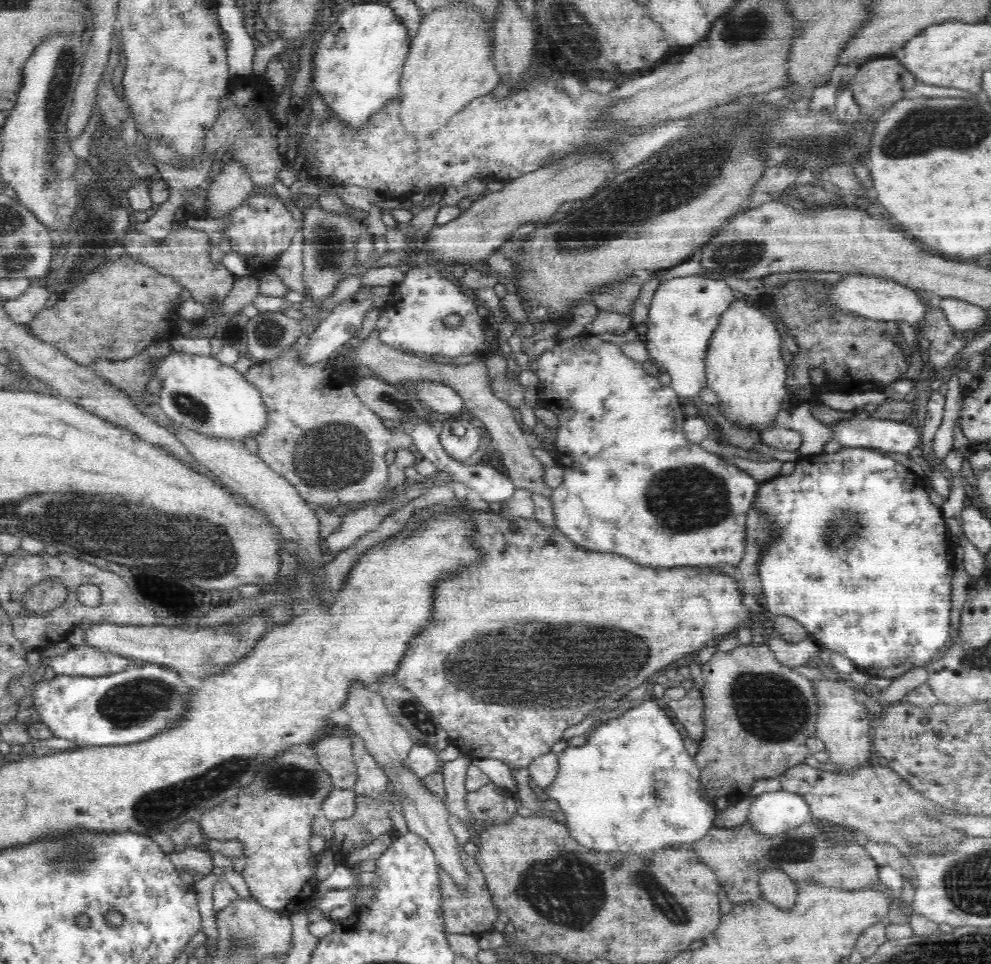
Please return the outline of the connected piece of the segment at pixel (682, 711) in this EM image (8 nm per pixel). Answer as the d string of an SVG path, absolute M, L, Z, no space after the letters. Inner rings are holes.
M692 689L687 692L681 700L670 701L667 704L670 712L676 716L676 720L684 725L688 736L700 742L705 734L705 725L703 724L704 700L700 690Z

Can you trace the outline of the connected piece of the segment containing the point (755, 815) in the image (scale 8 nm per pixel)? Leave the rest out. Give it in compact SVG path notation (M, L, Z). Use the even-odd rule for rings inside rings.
M781 789L753 798L747 822L759 835L778 836L814 820L810 814L810 807L802 795Z

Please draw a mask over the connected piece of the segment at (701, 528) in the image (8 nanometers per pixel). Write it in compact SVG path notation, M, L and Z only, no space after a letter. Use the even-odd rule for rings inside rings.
M594 334L577 335L574 338L556 342L556 346L553 346L552 350L540 355L540 358L536 360L536 366L532 366L532 369L540 379L537 406L552 410L560 420L553 451L555 464L561 466L563 470L563 480L558 488L553 489L550 499L554 509L554 526L563 535L566 535L572 544L590 552L610 552L628 556L628 560L642 564L642 566L672 568L672 566L739 565L747 548L746 514L752 506L760 482L742 469L723 460L719 455L712 454L696 443L688 441L683 429L683 422L688 417L687 409L682 406L672 387L662 386L658 377L654 377L644 370L642 363L634 362L624 354L618 345L600 340L599 336ZM568 386L574 388L574 392L572 392L574 396L568 396Z

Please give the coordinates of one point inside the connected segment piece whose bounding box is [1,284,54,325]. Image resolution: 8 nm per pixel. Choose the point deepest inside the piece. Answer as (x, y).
(23, 309)

